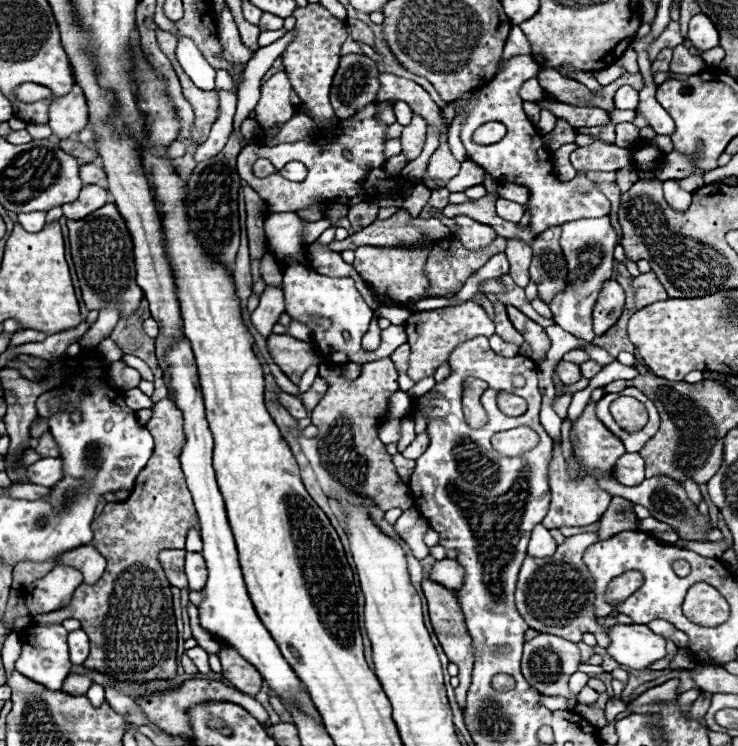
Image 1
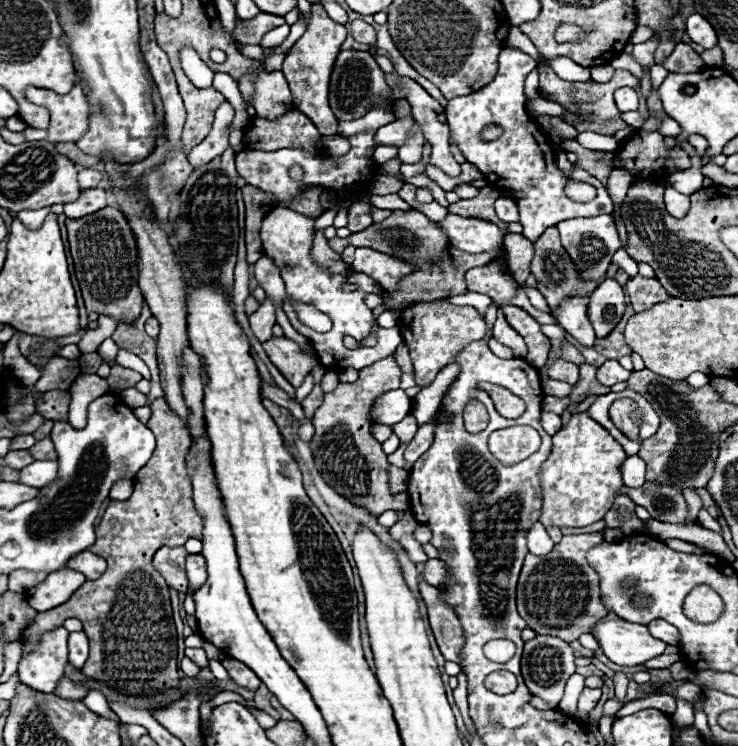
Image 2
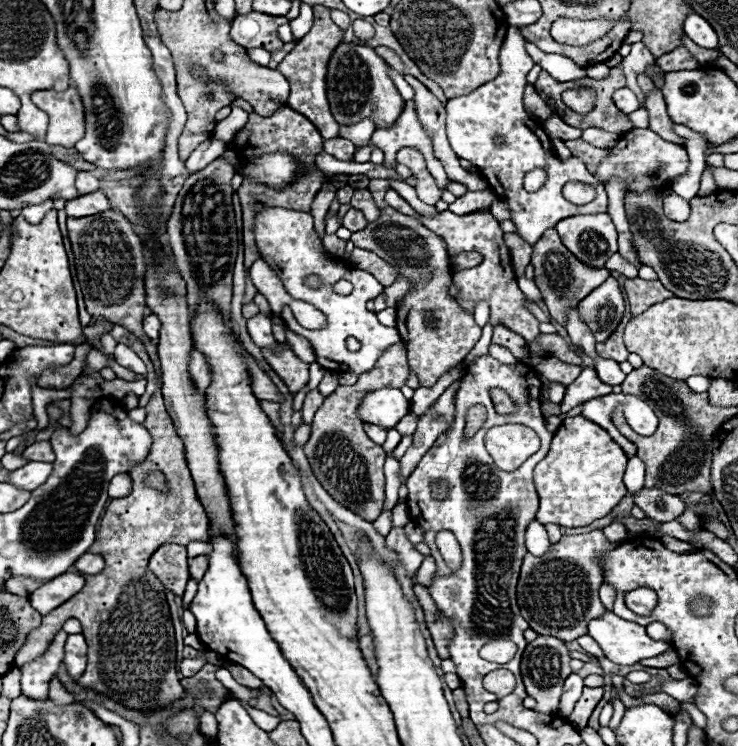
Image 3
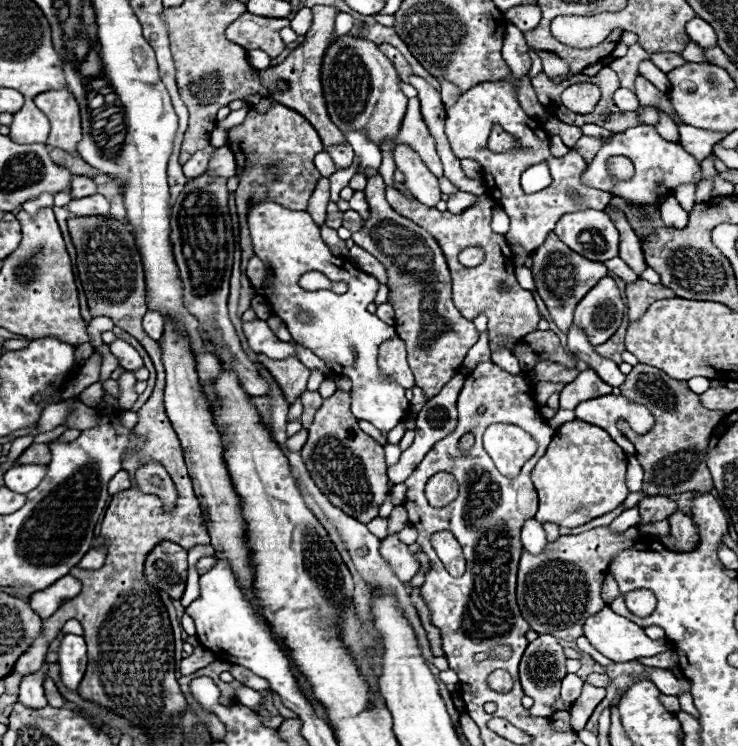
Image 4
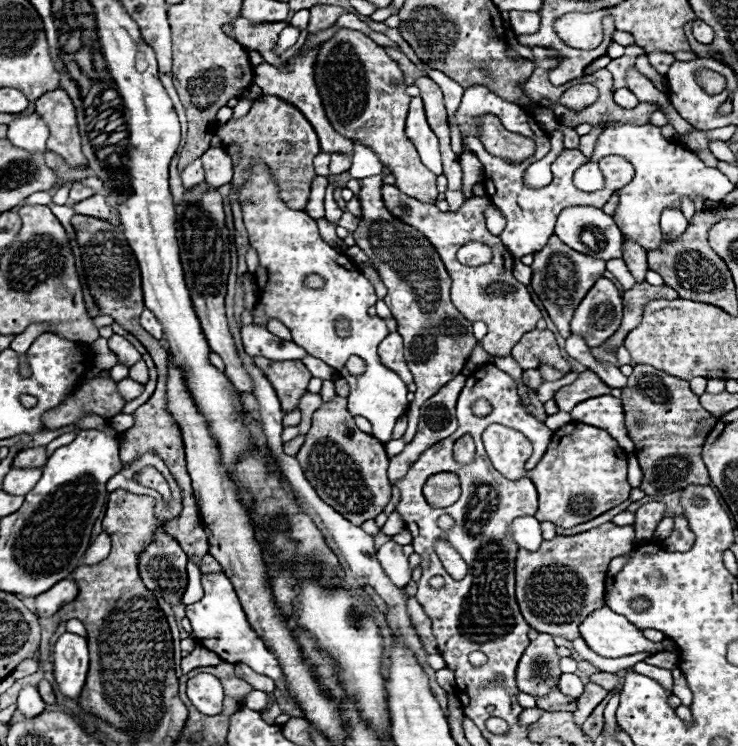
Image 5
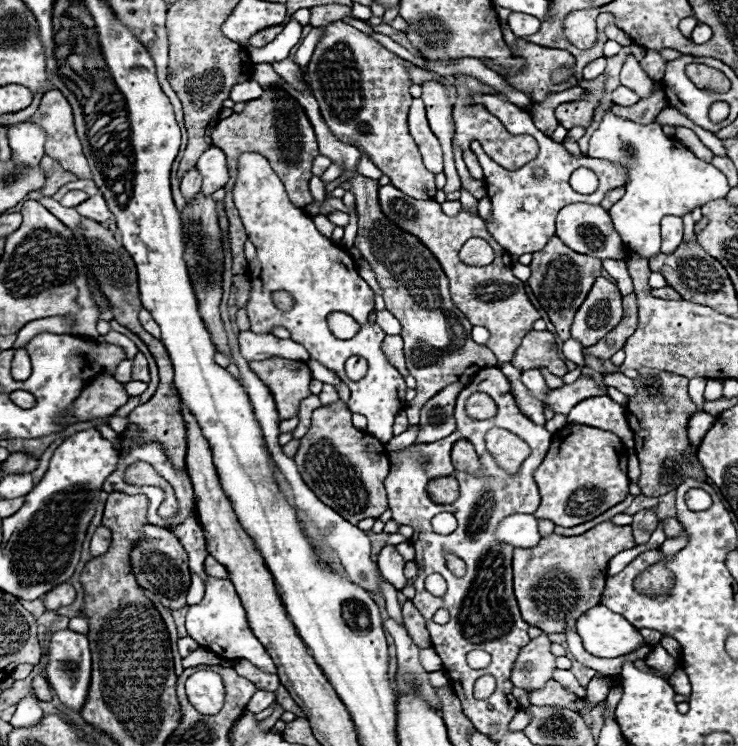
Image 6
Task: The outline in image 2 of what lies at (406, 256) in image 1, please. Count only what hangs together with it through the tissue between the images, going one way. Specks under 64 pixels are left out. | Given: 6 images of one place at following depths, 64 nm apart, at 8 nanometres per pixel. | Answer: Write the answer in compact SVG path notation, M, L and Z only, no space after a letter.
M356 248L352 268L356 272L364 272L372 276L382 286L382 290L394 290L400 278L414 272L410 264L404 264L402 260L384 256L370 248Z

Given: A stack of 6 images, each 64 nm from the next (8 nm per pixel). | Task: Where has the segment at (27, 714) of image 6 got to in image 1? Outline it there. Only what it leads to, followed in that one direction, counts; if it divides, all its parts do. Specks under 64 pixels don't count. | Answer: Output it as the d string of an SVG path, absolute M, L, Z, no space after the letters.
M48 624L48 626L30 626L22 632L22 654L16 660L16 670L24 674L28 680L34 680L42 684L48 690L60 690L66 674L70 672L70 660L68 660L68 644L66 644L68 632L60 624Z

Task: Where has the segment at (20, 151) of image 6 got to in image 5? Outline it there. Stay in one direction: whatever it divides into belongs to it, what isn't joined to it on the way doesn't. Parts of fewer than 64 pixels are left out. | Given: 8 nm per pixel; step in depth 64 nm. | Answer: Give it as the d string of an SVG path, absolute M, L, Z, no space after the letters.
M36 111L19 116L8 126L8 140L26 152L46 152L48 126L42 124Z

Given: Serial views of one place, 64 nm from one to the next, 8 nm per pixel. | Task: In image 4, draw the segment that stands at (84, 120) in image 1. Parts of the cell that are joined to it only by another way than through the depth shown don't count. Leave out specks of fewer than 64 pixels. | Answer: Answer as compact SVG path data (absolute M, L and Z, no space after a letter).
M66 88L48 90L36 96L34 102L50 120L52 132L48 144L52 148L62 148L72 156L78 156L76 146L82 140L82 128L80 128L80 108L76 100L72 100L72 94Z

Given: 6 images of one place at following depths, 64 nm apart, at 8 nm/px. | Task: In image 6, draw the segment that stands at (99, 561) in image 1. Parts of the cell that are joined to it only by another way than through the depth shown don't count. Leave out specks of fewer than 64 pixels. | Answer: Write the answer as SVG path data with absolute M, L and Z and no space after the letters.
M98 526L96 532L94 532L94 536L92 536L90 554L92 554L92 556L102 556L102 554L108 550L108 546L110 546L110 536L112 536L112 532L110 532L108 528Z

